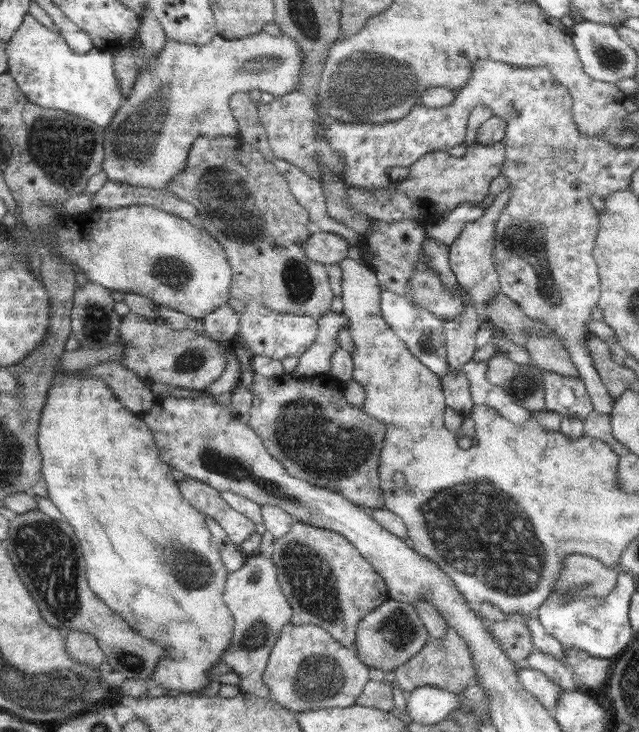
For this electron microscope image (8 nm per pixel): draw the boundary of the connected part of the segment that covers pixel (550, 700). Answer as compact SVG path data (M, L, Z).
M516 668L516 678L530 692L549 714L555 716L556 701L562 693L562 688L550 680L546 674L536 669Z

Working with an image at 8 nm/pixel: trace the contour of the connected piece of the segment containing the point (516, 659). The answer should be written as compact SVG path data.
M470 606L470 608L474 608L482 624L488 628L491 638L497 643L501 652L510 658L510 662L514 662L514 665L524 662L526 658L537 652L536 646L532 643L530 629L526 625L527 616L507 616L505 620L497 622L480 616L476 607Z

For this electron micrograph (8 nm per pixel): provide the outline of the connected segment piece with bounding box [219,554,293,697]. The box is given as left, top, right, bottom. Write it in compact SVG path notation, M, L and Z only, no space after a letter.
M263 554L246 556L240 570L228 574L223 591L223 604L234 620L230 645L221 653L219 662L230 666L240 678L240 689L257 697L269 697L262 674L270 652L285 624L290 623L293 611L281 594L277 582L276 566Z

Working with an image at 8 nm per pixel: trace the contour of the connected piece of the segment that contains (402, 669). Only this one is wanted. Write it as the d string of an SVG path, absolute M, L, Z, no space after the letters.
M446 623L446 633L443 638L435 640L429 637L418 654L393 670L394 678L407 694L421 686L433 686L457 695L476 677L476 665L472 656L468 644L458 631Z

